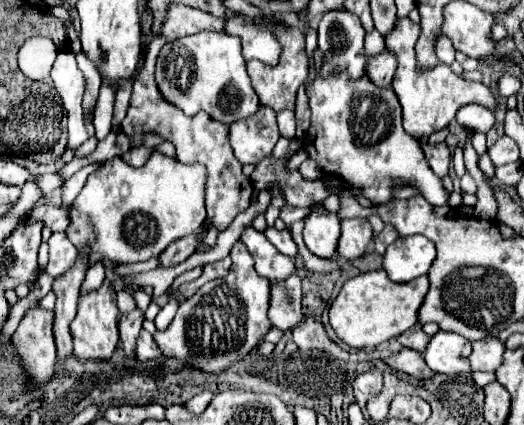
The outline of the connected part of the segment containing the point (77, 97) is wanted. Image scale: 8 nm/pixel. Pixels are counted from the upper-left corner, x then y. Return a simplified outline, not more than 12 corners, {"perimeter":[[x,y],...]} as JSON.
{"perimeter":[[70,48],[58,52],[52,80],[68,114],[68,146],[88,138],[86,82]]}

